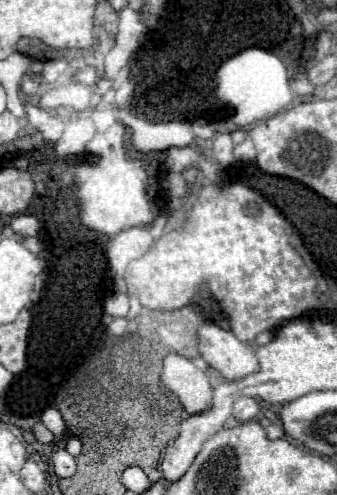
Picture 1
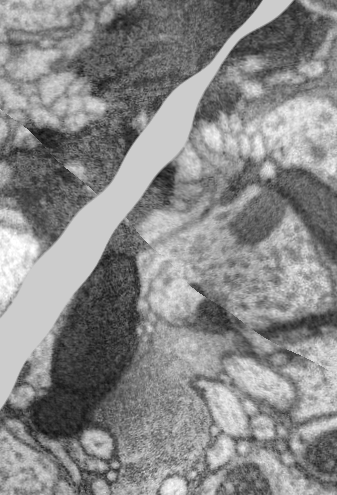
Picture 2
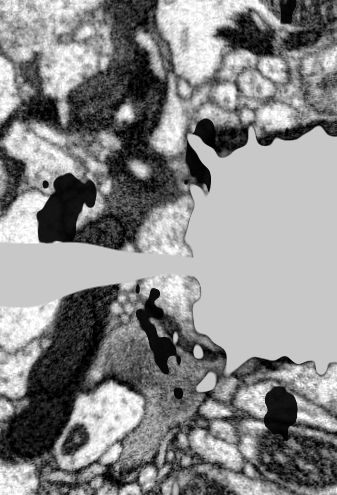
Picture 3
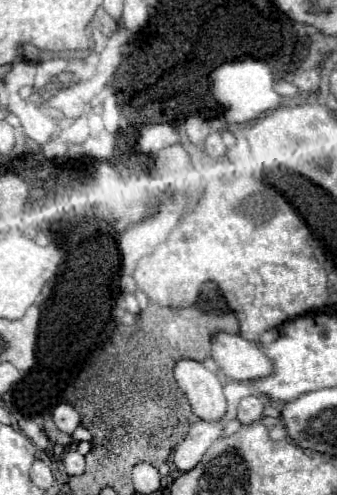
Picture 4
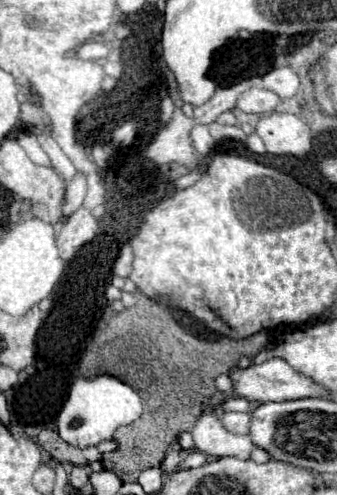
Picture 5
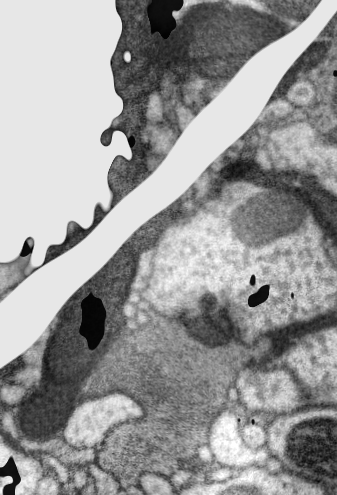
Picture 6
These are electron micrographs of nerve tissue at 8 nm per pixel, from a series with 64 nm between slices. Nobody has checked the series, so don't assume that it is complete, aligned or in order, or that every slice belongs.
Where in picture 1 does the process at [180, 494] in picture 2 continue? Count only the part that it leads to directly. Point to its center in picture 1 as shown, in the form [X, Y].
[135, 479]

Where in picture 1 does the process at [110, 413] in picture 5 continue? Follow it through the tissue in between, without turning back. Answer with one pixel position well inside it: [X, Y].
[52, 419]

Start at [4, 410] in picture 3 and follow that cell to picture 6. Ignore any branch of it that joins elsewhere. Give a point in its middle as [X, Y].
[12, 394]

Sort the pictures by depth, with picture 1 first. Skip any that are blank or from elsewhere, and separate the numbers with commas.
1, 4, 2, 6, 5, 3

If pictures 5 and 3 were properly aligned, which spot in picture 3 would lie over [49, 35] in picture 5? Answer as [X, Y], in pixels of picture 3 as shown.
[50, 20]

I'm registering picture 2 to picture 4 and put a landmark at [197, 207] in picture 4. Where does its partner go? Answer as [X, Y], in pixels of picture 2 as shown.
[196, 225]

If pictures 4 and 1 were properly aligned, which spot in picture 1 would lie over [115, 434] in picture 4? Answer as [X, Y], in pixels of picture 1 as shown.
[107, 436]

